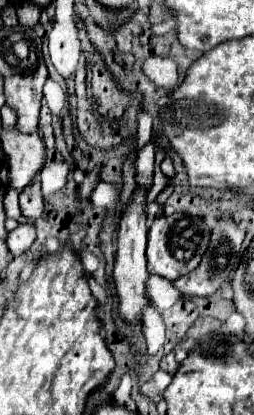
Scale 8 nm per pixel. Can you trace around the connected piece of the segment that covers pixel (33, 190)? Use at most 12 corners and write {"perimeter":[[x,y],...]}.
{"perimeter":[[38,173],[20,193],[20,209],[30,223],[42,213]]}

